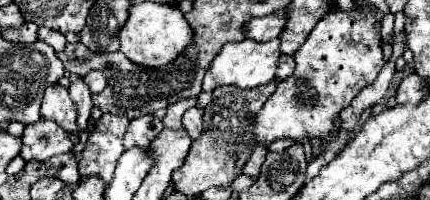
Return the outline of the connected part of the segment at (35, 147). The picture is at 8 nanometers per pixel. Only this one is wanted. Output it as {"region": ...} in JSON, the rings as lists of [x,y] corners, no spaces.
{"region":[[[41,118],[35,125],[25,127],[20,155],[25,161],[45,161],[53,155],[69,153],[71,147],[73,143],[67,139],[67,135],[54,121]]]}

